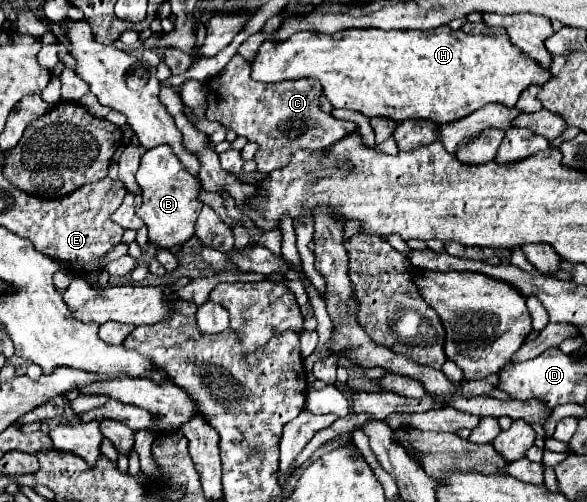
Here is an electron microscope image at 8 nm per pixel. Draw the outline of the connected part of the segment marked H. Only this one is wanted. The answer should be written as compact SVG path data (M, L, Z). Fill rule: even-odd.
M442 26L436 30L428 30L428 32L416 32L416 30L380 30L380 28L348 28L348 30L340 30L336 34L322 34L322 32L296 32L292 34L288 40L276 42L276 40L266 40L262 42L260 50L254 56L252 62L252 78L260 80L260 82L284 82L284 80L298 80L298 78L314 78L322 84L322 92L328 98L328 102L334 108L348 108L348 110L356 110L362 112L366 116L386 116L392 118L396 122L404 122L404 120L412 120L412 118L420 118L420 120L430 120L434 124L448 124L454 120L460 120L476 110L480 110L482 106L490 104L490 102L500 102L504 106L514 106L520 92L524 88L528 88L530 84L540 84L540 64L536 64L536 60L528 60L528 56L524 56L524 52L520 52L514 44L510 44L508 36L468 36L462 30L452 30L450 26Z

